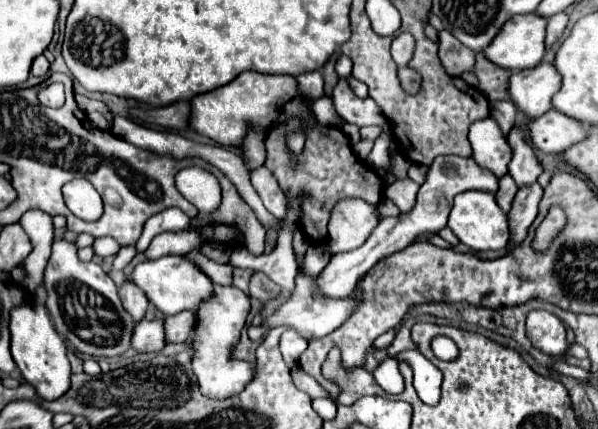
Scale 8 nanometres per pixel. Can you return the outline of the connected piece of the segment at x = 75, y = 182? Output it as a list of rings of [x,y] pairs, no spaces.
[[[75,178],[62,188],[65,204],[75,216],[95,221],[103,213],[103,201],[93,185],[84,178]]]

